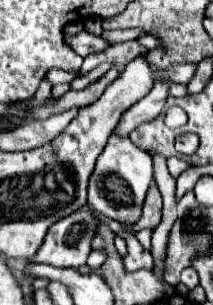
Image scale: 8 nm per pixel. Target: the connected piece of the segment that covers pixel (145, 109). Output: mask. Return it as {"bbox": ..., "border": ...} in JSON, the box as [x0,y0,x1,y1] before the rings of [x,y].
{"bbox":[118,81,170,137],"border":[[[156,81],[152,91],[140,99],[138,103],[134,103],[130,109],[126,109],[126,113],[122,115],[120,123],[118,123],[118,135],[120,137],[126,137],[132,129],[136,129],[140,123],[146,123],[146,121],[152,121],[164,107],[164,101],[168,97],[168,87],[170,83],[162,83],[162,81]]]}

